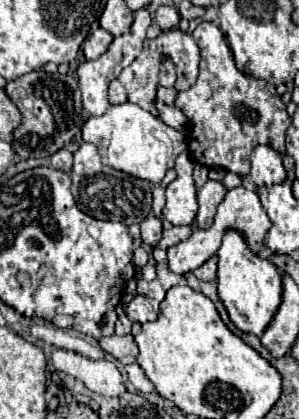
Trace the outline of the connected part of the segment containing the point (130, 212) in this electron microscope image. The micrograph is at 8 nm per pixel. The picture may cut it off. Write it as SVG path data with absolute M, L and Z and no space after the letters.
M83 142L75 152L71 180L73 180L71 192L79 210L83 210L93 218L115 220L131 226L131 224L141 224L143 218L151 214L151 184L147 180L133 178L129 174L117 172L113 168L109 170L107 166L103 166L97 148L93 144Z

